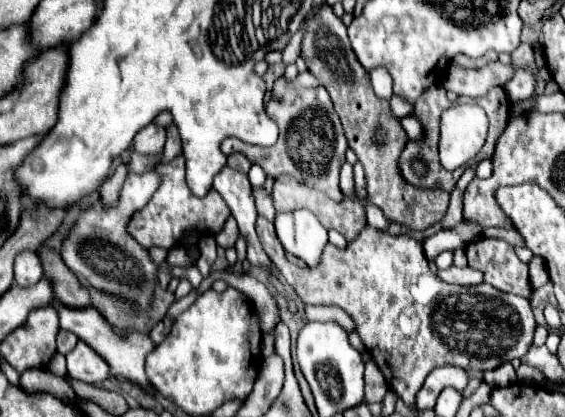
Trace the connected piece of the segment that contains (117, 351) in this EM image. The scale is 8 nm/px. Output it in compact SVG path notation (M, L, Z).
M54 299L50 303L56 311L58 311L58 319L60 319L60 329L66 329L70 333L74 333L80 341L88 343L94 351L98 351L98 355L102 355L102 359L108 363L110 367L110 375L114 377L124 377L130 379L142 387L150 387L150 383L146 383L146 373L144 373L144 361L146 355L150 353L150 349L154 349L152 339L140 333L130 333L128 337L118 337L114 335L112 327L106 323L106 319L92 307L82 307L82 309L72 309L66 307L64 303L60 303L58 299Z

